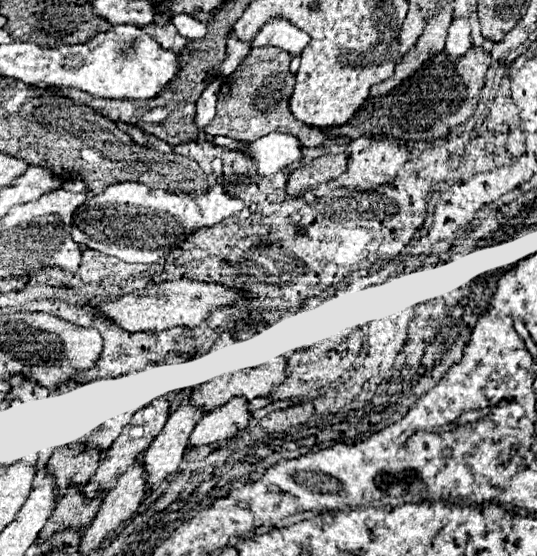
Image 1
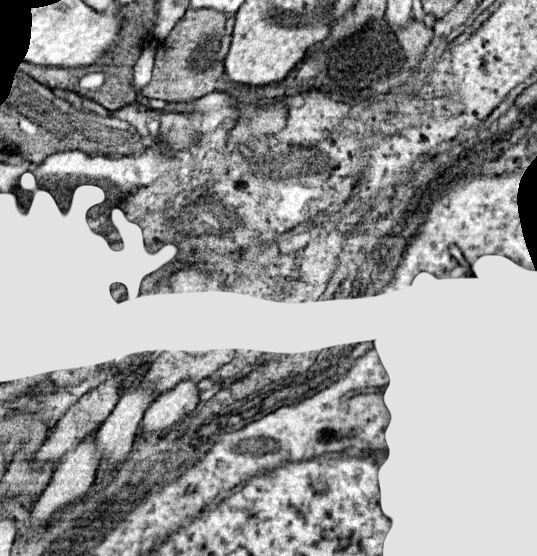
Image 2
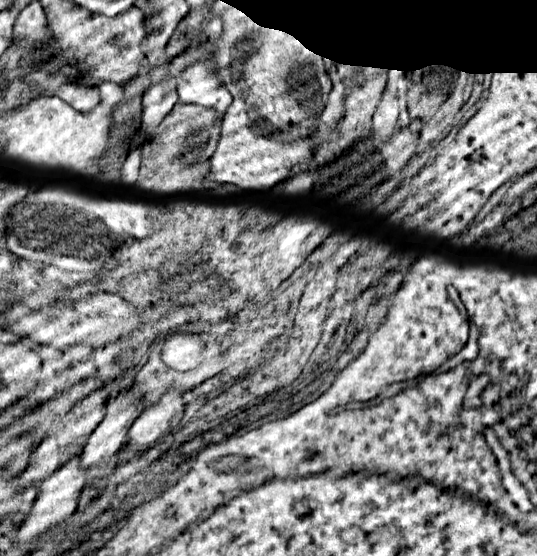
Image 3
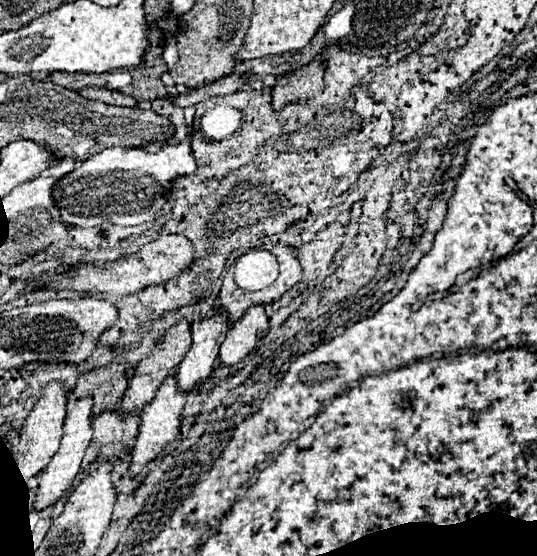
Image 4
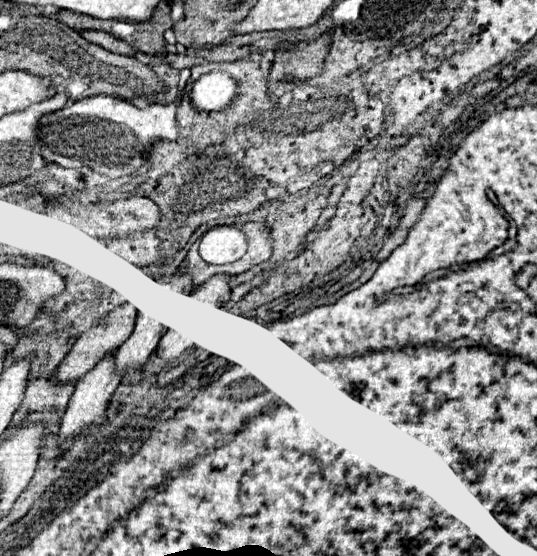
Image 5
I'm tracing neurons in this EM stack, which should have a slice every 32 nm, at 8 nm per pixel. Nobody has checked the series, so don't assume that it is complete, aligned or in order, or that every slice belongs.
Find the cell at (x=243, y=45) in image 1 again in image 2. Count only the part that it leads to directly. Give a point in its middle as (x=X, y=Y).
(x=169, y=11)

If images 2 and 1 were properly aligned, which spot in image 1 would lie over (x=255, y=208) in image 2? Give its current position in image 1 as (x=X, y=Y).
(x=314, y=254)

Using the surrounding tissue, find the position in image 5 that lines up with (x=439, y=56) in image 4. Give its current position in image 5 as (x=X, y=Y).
(x=442, y=56)

